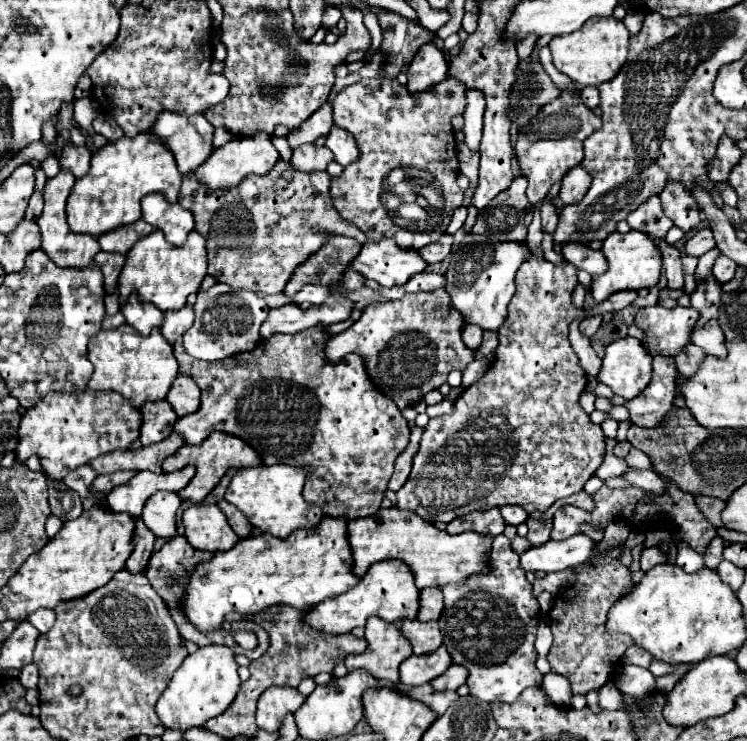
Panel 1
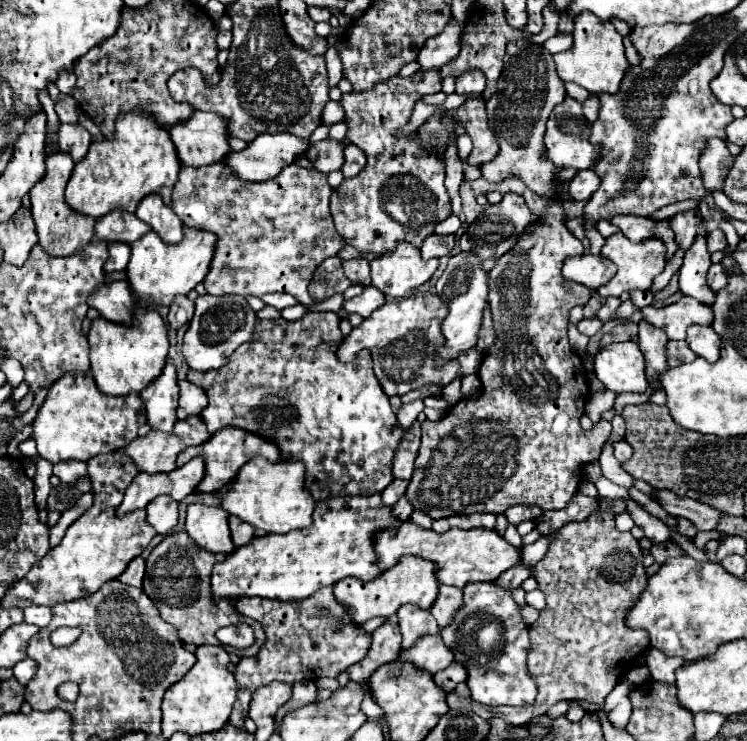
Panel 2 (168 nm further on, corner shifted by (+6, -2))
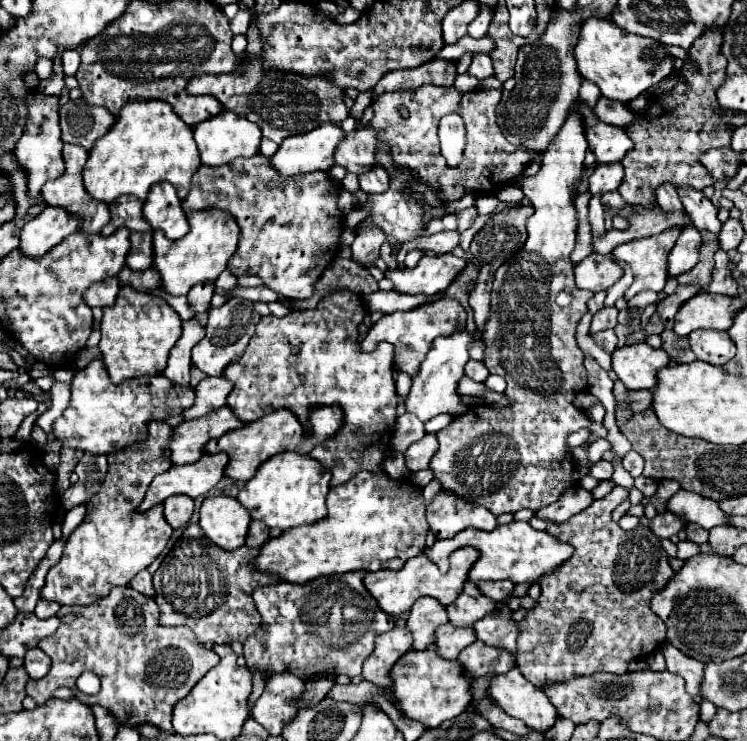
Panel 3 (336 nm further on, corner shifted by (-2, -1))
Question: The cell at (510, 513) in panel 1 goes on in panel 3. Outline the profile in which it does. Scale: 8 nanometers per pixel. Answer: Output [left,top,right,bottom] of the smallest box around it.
[536,485,594,523]

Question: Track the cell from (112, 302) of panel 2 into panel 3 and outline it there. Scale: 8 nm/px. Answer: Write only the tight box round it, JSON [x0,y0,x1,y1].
[82,277,120,307]

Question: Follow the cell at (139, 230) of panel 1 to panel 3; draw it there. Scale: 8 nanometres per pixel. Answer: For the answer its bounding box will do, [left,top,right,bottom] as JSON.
[102,197,152,235]

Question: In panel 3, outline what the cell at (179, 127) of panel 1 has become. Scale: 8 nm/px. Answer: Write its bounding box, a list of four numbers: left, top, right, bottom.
[194,111,262,165]

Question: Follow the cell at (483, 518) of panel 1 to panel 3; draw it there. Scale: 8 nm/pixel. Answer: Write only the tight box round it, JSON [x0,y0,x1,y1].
[426,491,496,539]

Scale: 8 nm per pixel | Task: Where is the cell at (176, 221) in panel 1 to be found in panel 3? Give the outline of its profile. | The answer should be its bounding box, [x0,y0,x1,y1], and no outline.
[142,183,190,239]

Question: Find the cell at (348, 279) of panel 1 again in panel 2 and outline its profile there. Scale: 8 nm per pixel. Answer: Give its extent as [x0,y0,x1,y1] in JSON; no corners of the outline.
[344,260,370,284]

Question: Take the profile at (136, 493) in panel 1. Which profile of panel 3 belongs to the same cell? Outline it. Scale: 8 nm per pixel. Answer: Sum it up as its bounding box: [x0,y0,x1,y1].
[138,453,228,511]

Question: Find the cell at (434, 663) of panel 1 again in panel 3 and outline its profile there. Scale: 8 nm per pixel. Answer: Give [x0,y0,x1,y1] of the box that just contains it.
[436,623,476,659]

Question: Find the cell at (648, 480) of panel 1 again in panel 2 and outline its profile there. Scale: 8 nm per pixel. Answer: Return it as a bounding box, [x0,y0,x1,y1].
[652,490,722,530]

